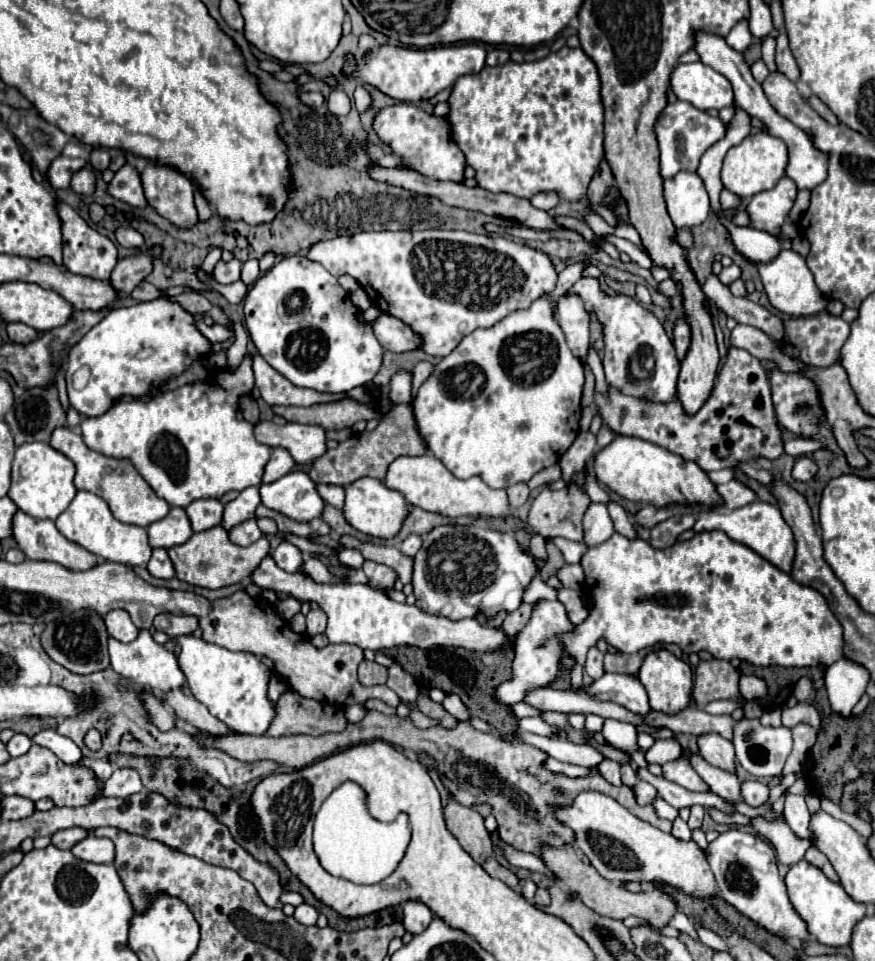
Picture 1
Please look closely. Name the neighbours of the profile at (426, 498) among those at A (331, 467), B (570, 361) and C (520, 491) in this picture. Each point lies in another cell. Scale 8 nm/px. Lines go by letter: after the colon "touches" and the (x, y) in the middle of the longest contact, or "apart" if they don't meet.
A: touches (402, 456)
B: touches (463, 479)
C: touches (508, 499)

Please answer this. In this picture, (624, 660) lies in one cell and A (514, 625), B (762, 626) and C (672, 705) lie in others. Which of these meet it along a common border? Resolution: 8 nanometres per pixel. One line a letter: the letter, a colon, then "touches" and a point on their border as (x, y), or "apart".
A: apart
B: touches (635, 651)
C: touches (642, 661)

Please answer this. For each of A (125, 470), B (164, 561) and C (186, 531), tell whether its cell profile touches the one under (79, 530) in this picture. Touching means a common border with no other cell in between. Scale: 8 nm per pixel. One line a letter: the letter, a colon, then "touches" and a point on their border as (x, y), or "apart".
A: touches (110, 509)
B: touches (150, 557)
C: touches (147, 539)

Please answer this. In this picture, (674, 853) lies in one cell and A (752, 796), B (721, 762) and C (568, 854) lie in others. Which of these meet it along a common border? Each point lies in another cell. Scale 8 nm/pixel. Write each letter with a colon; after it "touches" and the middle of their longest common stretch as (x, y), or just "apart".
A: apart
B: apart
C: touches (600, 874)

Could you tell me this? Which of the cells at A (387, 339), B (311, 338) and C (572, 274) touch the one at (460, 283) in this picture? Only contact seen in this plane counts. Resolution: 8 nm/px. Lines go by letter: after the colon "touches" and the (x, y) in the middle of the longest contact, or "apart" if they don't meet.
A: touches (405, 324)
B: touches (322, 265)
C: touches (556, 282)

